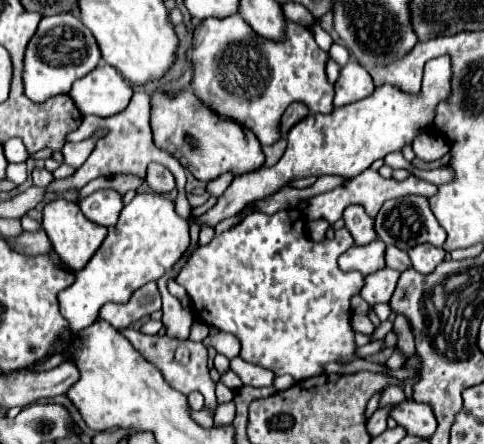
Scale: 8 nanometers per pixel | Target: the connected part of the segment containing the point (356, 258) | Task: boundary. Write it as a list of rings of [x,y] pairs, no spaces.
[[[374,240],[366,246],[352,246],[340,256],[338,264],[344,272],[358,270],[364,276],[374,274],[378,268],[384,268],[384,248],[382,240]]]

